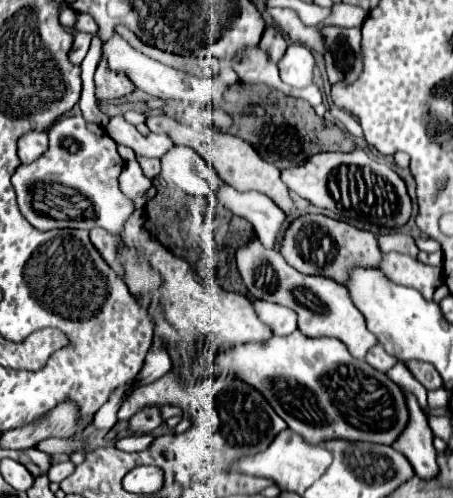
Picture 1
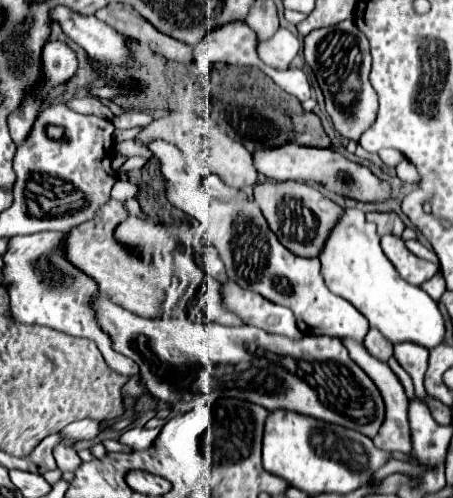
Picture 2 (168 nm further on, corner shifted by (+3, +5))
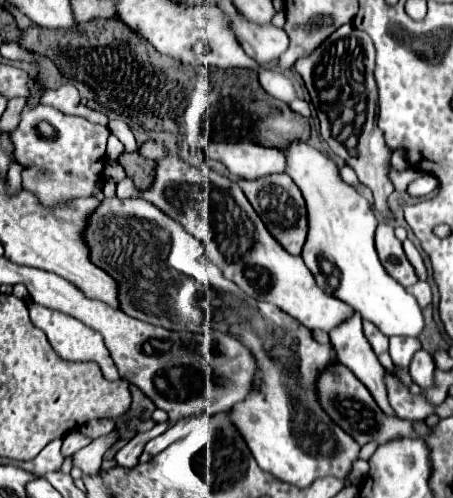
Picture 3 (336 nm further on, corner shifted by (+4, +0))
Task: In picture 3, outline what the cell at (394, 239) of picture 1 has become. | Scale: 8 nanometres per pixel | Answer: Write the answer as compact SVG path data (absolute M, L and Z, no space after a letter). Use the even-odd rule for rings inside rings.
M354 24L340 26L330 38L324 40L308 58L298 60L294 66L302 76L310 100L320 120L320 134L328 142L334 154L338 154L374 192L374 206L380 212L388 212L386 198L394 192L388 178L388 162L394 150L386 148L382 130L376 126L378 116L378 88L374 80L376 48L370 36L358 30Z

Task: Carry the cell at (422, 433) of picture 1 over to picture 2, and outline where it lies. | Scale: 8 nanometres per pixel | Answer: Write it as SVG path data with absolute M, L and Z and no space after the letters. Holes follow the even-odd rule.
M343 339L343 345L349 349L349 355L355 363L359 363L359 367L363 367L363 371L367 371L367 375L375 381L375 385L379 387L383 399L385 399L385 407L387 407L387 415L385 415L385 421L379 429L379 433L373 437L375 445L377 447L383 447L385 451L399 451L399 453L405 453L409 455L411 449L413 449L413 443L411 443L411 429L409 429L409 399L405 395L405 389L401 385L401 381L397 379L397 375L389 369L387 363L379 363L379 359L367 355L367 351L363 351L363 345L361 343L351 343L347 339Z

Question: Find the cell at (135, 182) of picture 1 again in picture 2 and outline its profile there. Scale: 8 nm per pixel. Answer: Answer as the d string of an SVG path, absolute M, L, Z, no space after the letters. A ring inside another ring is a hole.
M131 157L131 159L127 159L127 161L121 165L119 175L123 177L123 175L127 175L127 173L135 171L135 169L141 169L145 163L147 163L147 161L145 161L145 159L141 159L141 157Z

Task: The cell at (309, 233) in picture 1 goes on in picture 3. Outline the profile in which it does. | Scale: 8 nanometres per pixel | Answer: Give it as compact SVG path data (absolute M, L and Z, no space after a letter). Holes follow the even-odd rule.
M270 174L256 180L238 180L238 186L246 194L252 208L258 212L270 234L282 244L290 254L300 254L306 240L306 204L298 186L290 180L288 174Z

